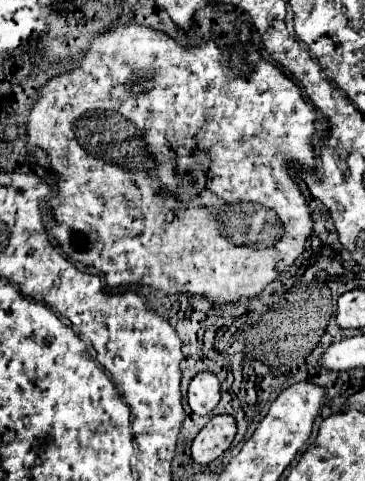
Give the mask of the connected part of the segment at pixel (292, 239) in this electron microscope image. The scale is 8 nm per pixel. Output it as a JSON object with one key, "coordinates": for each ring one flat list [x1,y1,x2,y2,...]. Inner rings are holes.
{"coordinates":[[134,22,126,26,114,26,114,30,102,32,92,40,90,50,86,52,80,68,72,70,70,74,52,78,42,88,36,104,32,106,28,116,28,148,36,164,50,166,54,174,58,176,60,192,54,204,50,204,54,214,54,222,50,230,54,238,58,240,62,254,66,254,72,262,80,262,78,266,102,274,108,286,142,284,142,286,162,290,166,294,184,294,184,292,202,294,216,304,234,302,242,296,250,298,260,294,270,282,276,280,280,272,284,272,304,252,306,240,312,234,312,218,298,184,294,184,294,180,290,178,290,168,294,164,306,166,306,168,314,166,314,152,310,146,310,138,314,134,314,108,308,102,304,102,298,86,290,78,286,78,274,64,262,60,260,54,250,46,250,30,246,24,242,26,240,40,246,44,248,62,254,64,254,72,248,76,232,74,228,72,228,68,224,68,222,52,214,40,208,40,196,48,182,48,166,34,160,34,152,28,146,28],[102,112,118,112,120,116,102,116],[195,148,206,148,206,154,210,156,210,168,206,172,208,182,200,193,190,193,190,188,181,186,181,191,185,192,185,204,180,204,180,198,175,191,180,184,176,158,190,156],[168,214,175,214,172,222,166,222]]}

